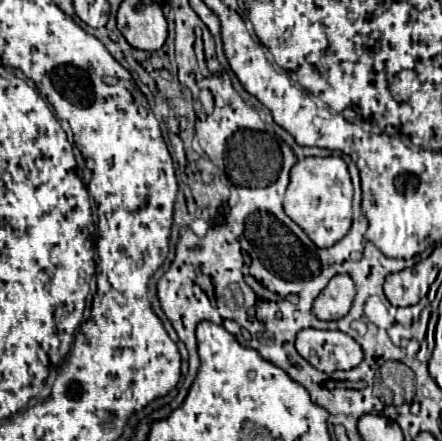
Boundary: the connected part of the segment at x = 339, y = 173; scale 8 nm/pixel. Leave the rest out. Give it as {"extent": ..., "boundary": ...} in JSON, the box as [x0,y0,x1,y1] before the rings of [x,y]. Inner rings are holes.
{"extent":[284,157,352,247],"boundary":[[[306,157],[290,171],[290,185],[284,195],[286,215],[304,229],[316,247],[332,247],[352,225],[352,181],[342,157]]]}

